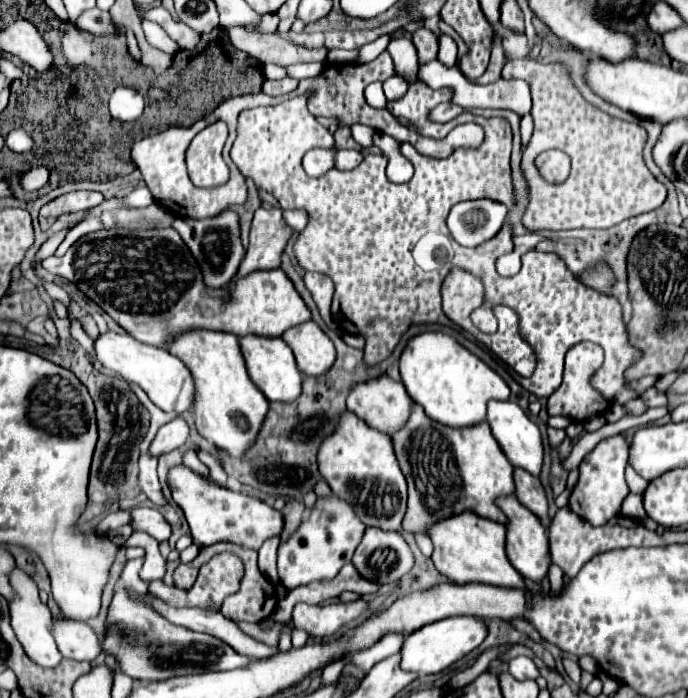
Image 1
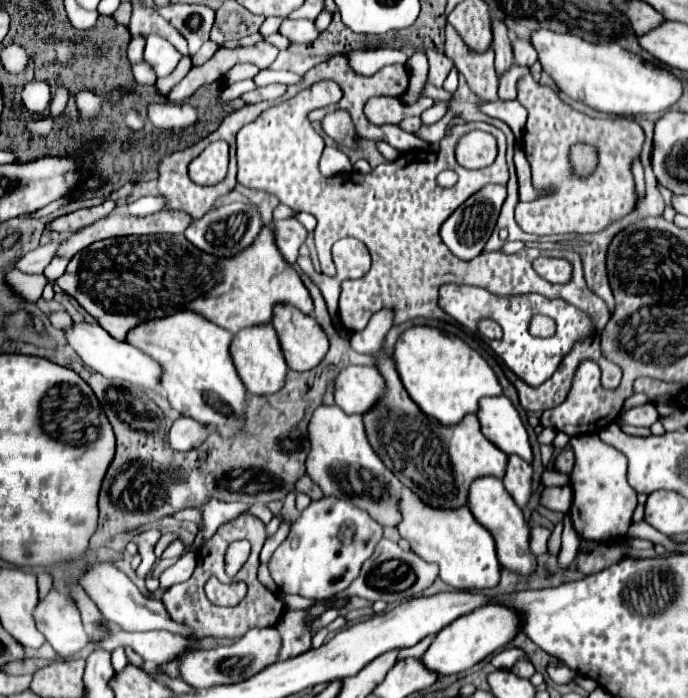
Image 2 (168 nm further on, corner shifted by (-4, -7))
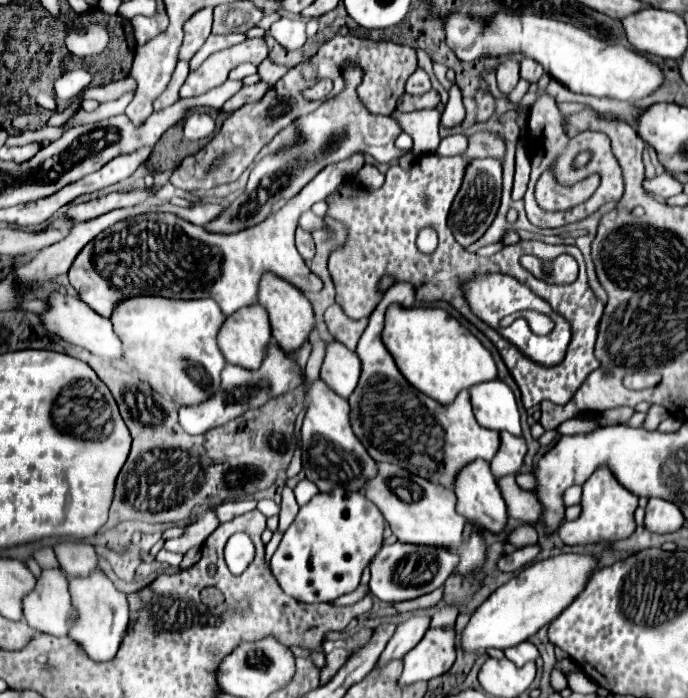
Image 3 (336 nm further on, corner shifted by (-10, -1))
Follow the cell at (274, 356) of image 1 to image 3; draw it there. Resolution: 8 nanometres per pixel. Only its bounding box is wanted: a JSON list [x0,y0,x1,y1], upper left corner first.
[218,304,270,370]

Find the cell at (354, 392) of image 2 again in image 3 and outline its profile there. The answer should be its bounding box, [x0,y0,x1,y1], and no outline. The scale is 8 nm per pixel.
[320,340,360,398]

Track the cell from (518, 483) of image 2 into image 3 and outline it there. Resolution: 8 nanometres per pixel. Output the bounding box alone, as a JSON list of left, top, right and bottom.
[490,432,526,478]

